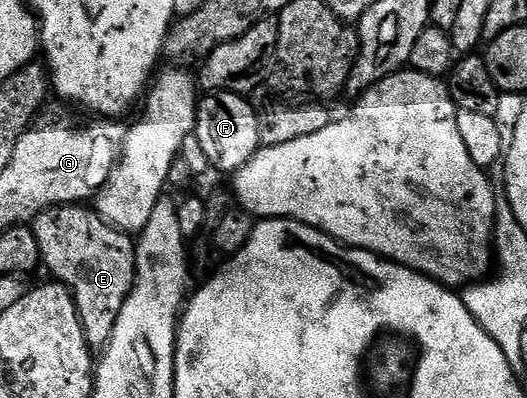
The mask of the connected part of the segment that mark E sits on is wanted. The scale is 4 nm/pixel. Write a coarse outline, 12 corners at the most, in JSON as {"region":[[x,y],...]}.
{"region":[[81,204],[32,222],[105,350],[134,286],[136,241]]}

